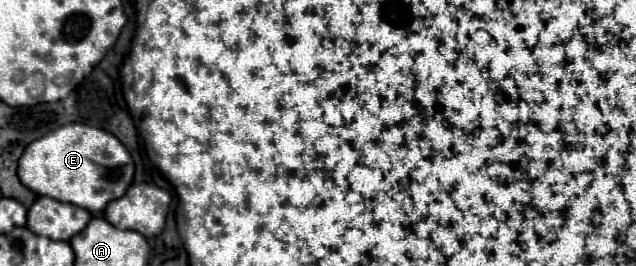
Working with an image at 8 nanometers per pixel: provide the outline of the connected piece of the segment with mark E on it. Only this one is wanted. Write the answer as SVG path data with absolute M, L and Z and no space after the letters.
M83 123L63 125L35 143L27 145L19 159L19 179L37 195L47 195L63 203L87 207L87 211L103 211L111 199L119 199L133 181L135 165L115 135Z

